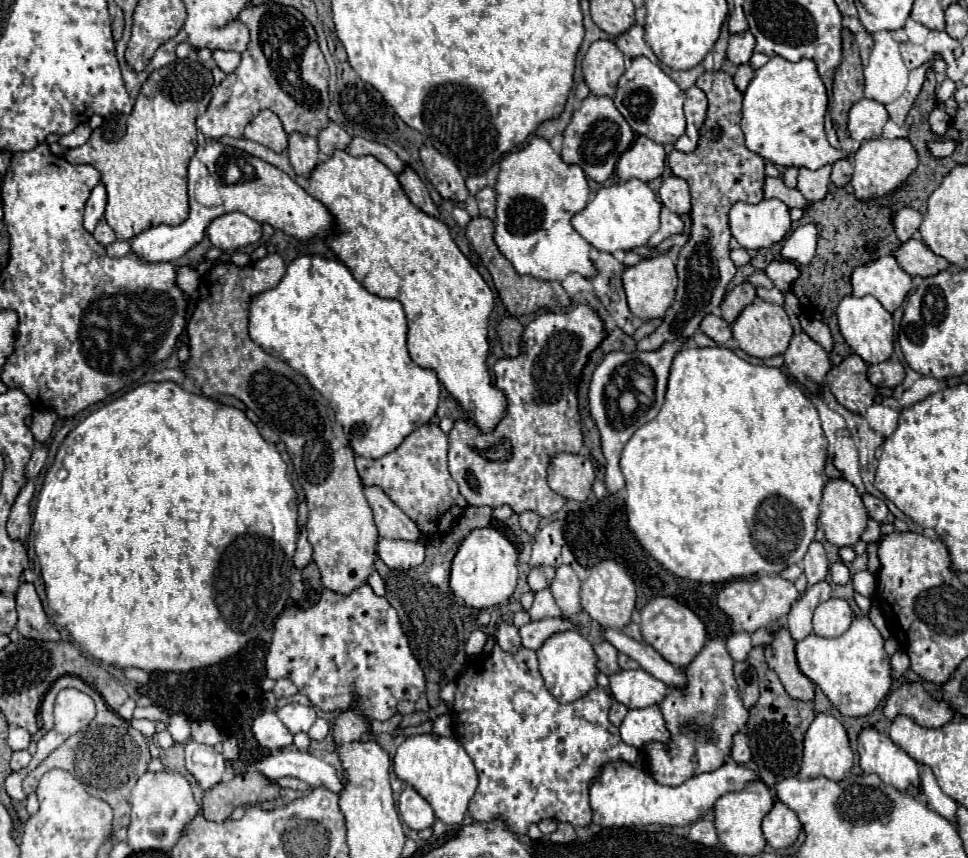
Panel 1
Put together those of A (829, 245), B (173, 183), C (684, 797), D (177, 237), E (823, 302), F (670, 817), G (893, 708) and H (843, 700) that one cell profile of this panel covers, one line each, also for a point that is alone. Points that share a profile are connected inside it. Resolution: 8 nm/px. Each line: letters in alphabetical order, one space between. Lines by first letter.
A E
B
C F
D
G
H

